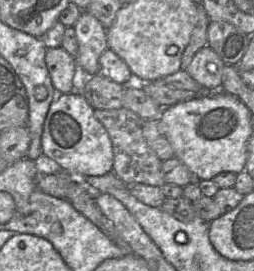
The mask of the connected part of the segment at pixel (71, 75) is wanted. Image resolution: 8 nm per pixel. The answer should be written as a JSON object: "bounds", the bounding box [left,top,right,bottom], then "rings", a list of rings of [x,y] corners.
{"bounds":[45,46,79,94],"rings":[[[61,46],[47,48],[45,62],[54,88],[62,94],[78,89],[79,67],[75,57]]]}

